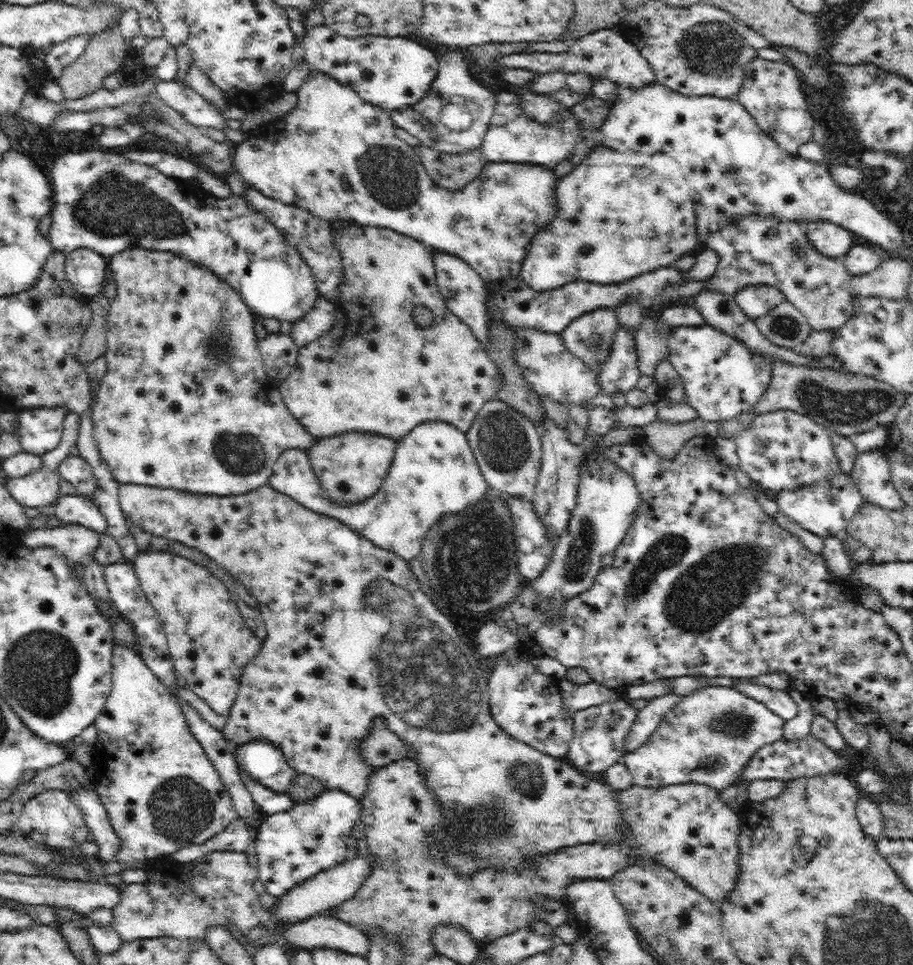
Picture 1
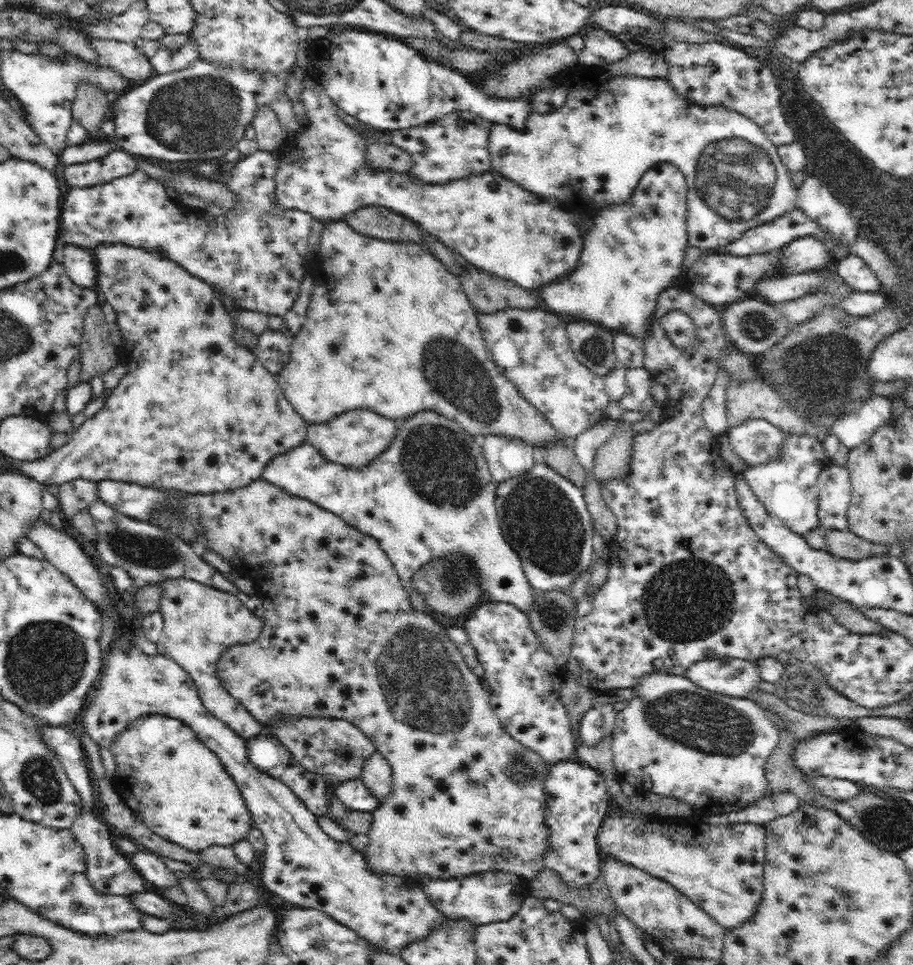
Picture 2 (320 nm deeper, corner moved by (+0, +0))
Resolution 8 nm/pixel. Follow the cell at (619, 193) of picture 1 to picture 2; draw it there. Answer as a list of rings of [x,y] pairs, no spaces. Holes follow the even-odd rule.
[[[656,164],[654,168],[650,168],[644,178],[640,180],[638,188],[634,190],[630,202],[624,202],[624,204],[610,204],[610,206],[604,206],[600,210],[596,210],[594,214],[586,215],[586,219],[590,219],[590,230],[586,234],[582,234],[583,238],[583,248],[578,258],[578,264],[576,268],[572,270],[564,278],[558,278],[550,284],[541,287],[541,302],[543,308],[546,310],[557,313],[557,314],[568,314],[574,316],[576,320],[589,321],[590,323],[600,323],[604,327],[609,328],[612,332],[617,333],[626,333],[636,337],[636,339],[644,339],[647,331],[649,330],[648,326],[651,324],[651,320],[654,315],[654,310],[656,310],[656,302],[658,301],[658,294],[663,292],[664,289],[667,289],[671,286],[672,280],[676,278],[682,271],[682,260],[684,260],[684,254],[686,247],[689,245],[688,240],[688,231],[686,228],[687,225],[687,192],[686,192],[686,180],[684,180],[684,175],[681,170],[678,170],[676,166],[672,164]]]

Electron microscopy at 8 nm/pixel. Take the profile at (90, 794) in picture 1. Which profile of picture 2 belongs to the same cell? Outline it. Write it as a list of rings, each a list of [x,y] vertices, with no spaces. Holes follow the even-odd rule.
[[[140,847],[139,852],[131,854],[129,860],[134,869],[146,880],[152,882],[154,886],[160,888],[173,888],[179,884],[172,870],[168,870],[162,858],[150,850]]]

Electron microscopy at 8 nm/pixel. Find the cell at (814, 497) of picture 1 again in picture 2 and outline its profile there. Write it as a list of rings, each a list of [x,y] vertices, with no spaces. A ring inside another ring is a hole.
[[[788,434],[785,436],[780,458],[760,466],[748,466],[744,473],[745,479],[758,500],[766,507],[768,514],[792,532],[805,535],[819,525],[819,492],[816,481],[821,470],[828,464],[830,463],[822,443],[814,434]]]

